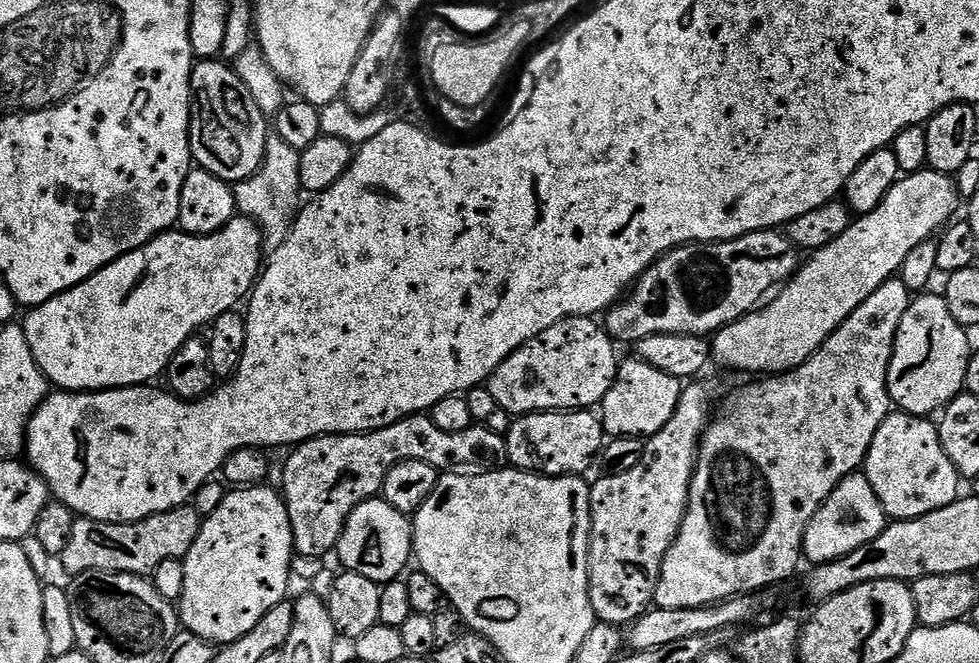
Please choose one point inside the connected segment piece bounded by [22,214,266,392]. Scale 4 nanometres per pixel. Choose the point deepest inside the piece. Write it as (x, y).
(120, 328)

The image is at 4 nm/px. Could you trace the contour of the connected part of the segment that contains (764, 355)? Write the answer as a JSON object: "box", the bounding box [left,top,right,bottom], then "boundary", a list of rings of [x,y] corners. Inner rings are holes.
{"box":[710,172,962,374],"boundary":[[[947,172],[907,173],[890,194],[882,198],[880,205],[870,210],[870,214],[856,216],[846,234],[834,238],[830,246],[822,246],[811,253],[797,268],[795,276],[767,303],[715,333],[710,340],[715,363],[725,364],[736,372],[760,372],[756,374],[783,374],[805,364],[840,329],[842,322],[846,322],[846,318],[850,318],[850,314],[854,314],[854,310],[878,290],[878,286],[893,279],[903,269],[906,258],[914,249],[922,246],[922,242],[932,240],[955,217],[952,215],[959,204],[961,207],[962,196],[960,200],[960,192],[952,180],[955,179]]]}

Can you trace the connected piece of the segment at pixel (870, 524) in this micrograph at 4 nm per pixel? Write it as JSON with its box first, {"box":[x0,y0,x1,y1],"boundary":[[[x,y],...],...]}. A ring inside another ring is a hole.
{"box":[802,470,886,565],"boundary":[[[857,470],[848,476],[826,498],[826,502],[814,514],[804,535],[802,553],[809,565],[829,564],[862,546],[866,542],[874,542],[882,534],[886,523],[884,507],[878,502],[878,494],[874,494],[874,486],[870,486],[863,471]]]}

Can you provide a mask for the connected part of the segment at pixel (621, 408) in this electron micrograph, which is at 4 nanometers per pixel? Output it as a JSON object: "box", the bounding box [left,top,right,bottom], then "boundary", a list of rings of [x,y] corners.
{"box":[602,358,682,438],"boundary":[[[639,358],[619,361],[616,377],[610,390],[602,401],[602,423],[609,437],[638,436],[647,438],[658,434],[670,418],[674,418],[674,410],[678,410],[678,402],[682,391],[681,381],[670,374],[662,374],[662,370],[654,370],[650,362]]]}

